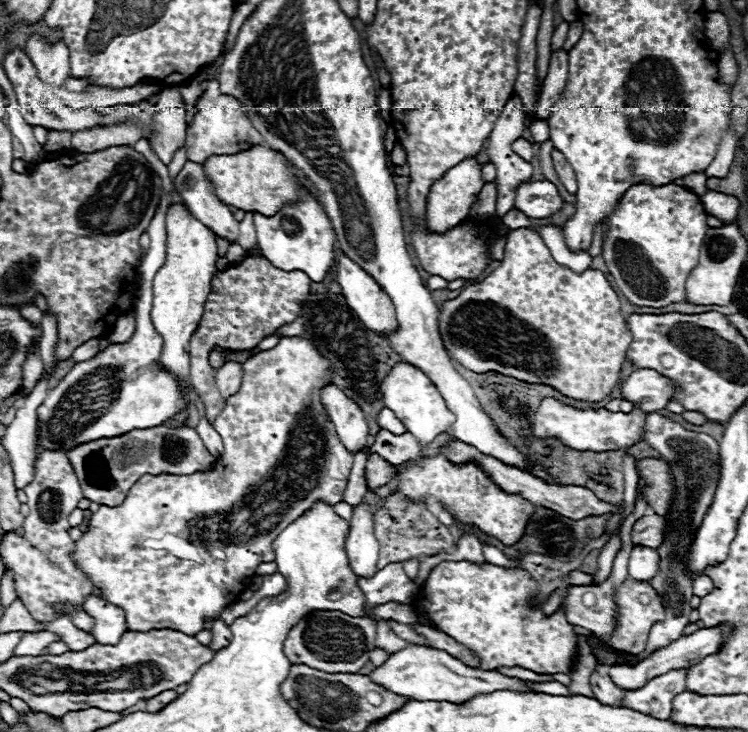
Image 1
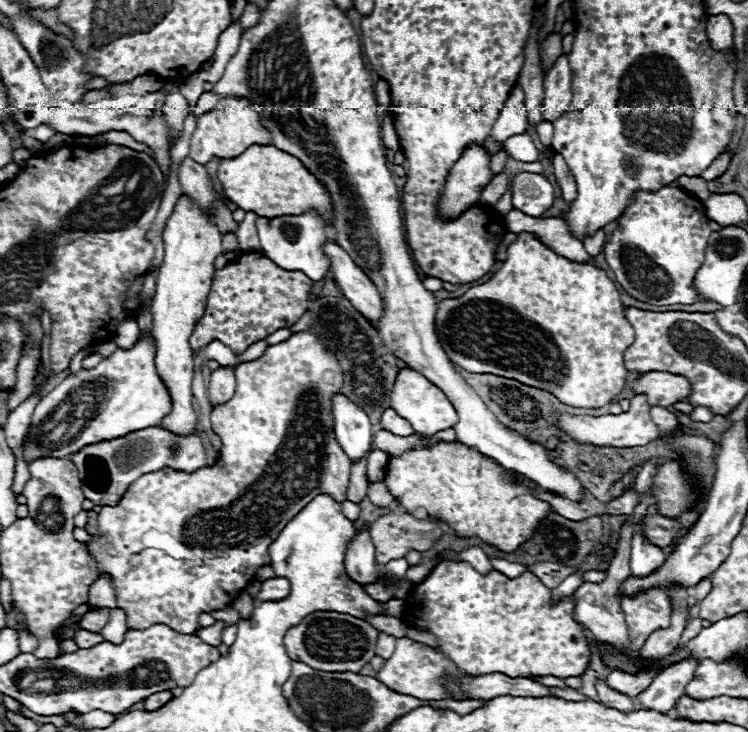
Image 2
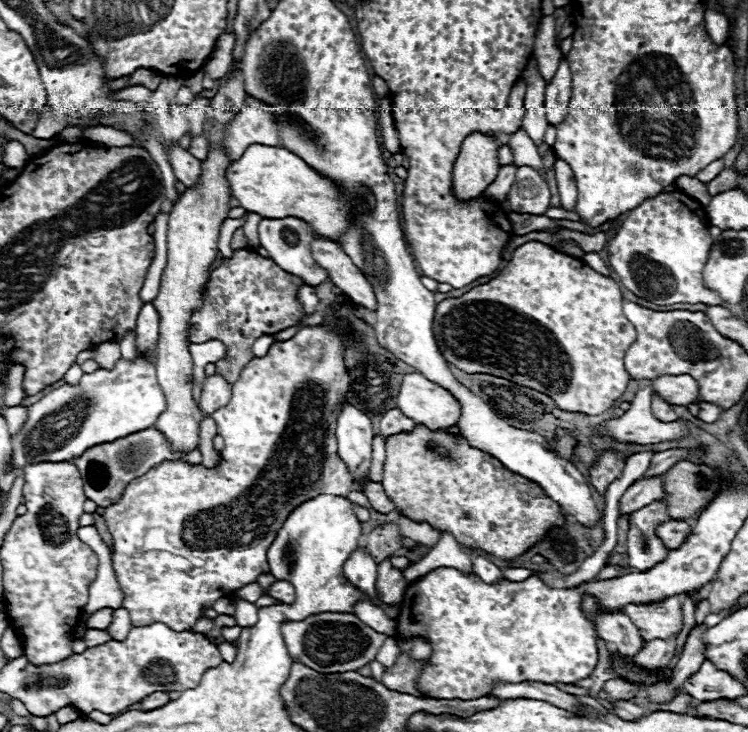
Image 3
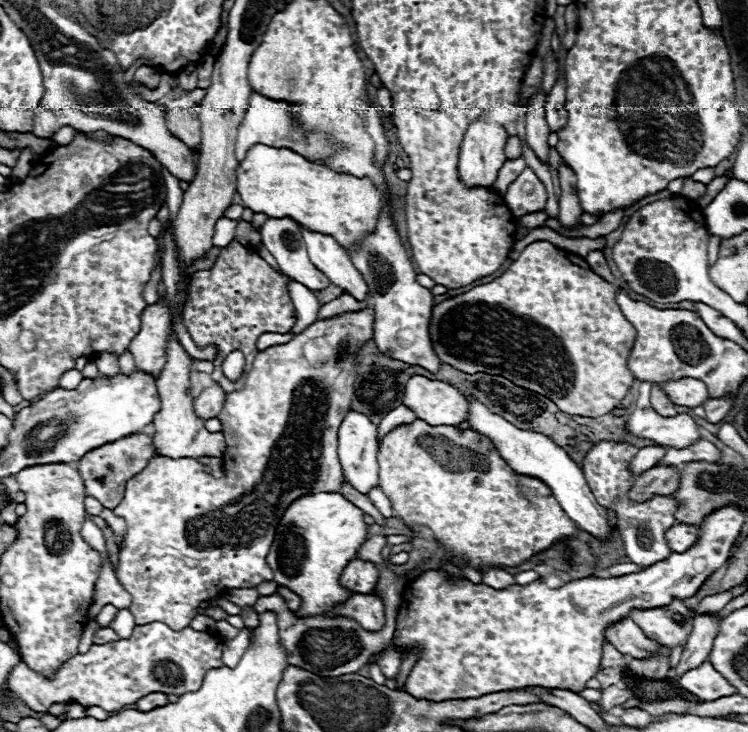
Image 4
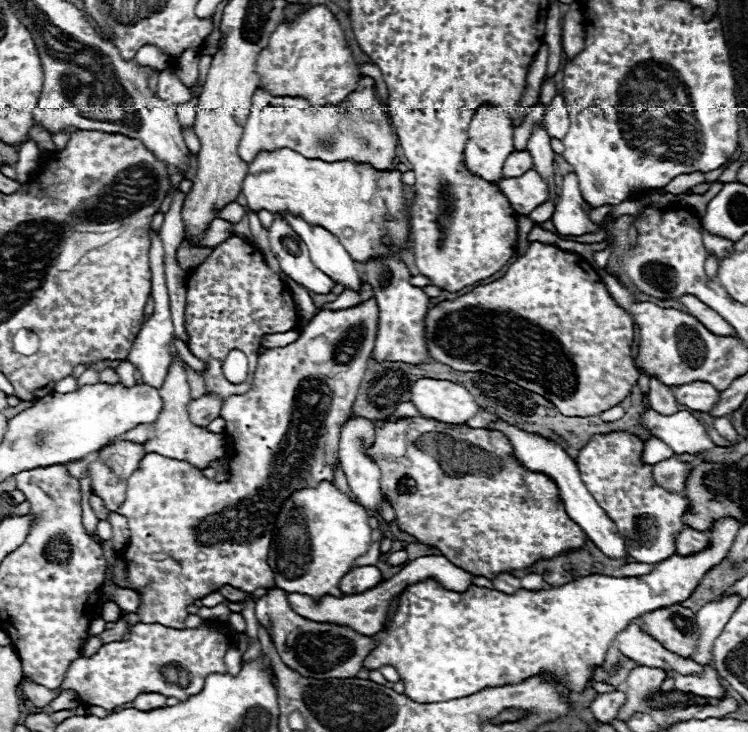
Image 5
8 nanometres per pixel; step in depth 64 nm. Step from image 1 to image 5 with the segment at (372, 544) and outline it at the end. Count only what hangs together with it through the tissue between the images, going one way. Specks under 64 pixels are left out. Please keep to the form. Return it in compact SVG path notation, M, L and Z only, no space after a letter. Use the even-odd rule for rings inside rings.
M354 566L348 574L340 580L340 590L350 596L356 592L368 592L368 588L376 588L380 584L382 574L376 566Z

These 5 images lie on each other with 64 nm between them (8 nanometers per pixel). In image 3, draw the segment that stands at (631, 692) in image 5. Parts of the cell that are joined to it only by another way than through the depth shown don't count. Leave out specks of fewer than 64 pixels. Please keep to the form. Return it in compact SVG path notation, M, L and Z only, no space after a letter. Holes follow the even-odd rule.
M674 636L668 640L648 640L646 646L632 658L632 662L648 670L668 668L670 660L674 658L674 650L676 650Z

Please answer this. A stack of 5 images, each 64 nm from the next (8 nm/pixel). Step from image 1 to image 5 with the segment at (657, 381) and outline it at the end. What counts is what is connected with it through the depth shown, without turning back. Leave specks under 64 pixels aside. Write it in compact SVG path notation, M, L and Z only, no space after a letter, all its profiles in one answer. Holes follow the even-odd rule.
M688 382L680 386L672 386L672 394L678 404L702 412L708 412L720 396L720 392L716 392L708 382Z

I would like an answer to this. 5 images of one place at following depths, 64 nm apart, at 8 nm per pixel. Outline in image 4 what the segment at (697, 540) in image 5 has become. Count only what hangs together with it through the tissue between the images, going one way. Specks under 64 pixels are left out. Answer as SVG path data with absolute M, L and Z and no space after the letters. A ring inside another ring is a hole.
M678 522L666 530L666 540L672 552L684 552L698 540L698 528Z

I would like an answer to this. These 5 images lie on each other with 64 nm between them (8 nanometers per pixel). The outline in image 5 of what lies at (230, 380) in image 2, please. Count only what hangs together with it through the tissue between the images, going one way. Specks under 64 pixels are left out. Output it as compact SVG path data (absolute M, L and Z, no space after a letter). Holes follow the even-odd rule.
M204 394L204 396L200 396L188 404L188 414L190 414L190 420L194 424L206 428L214 418L220 416L220 408L222 408L220 396Z

